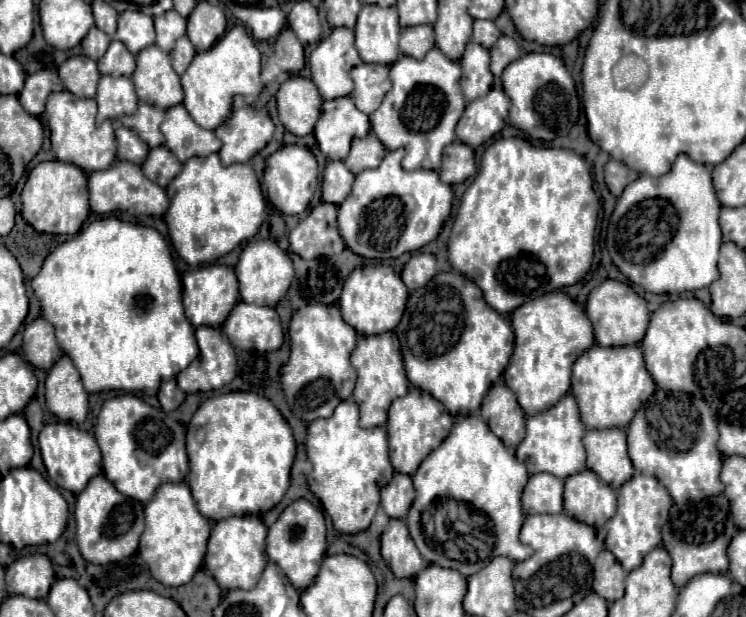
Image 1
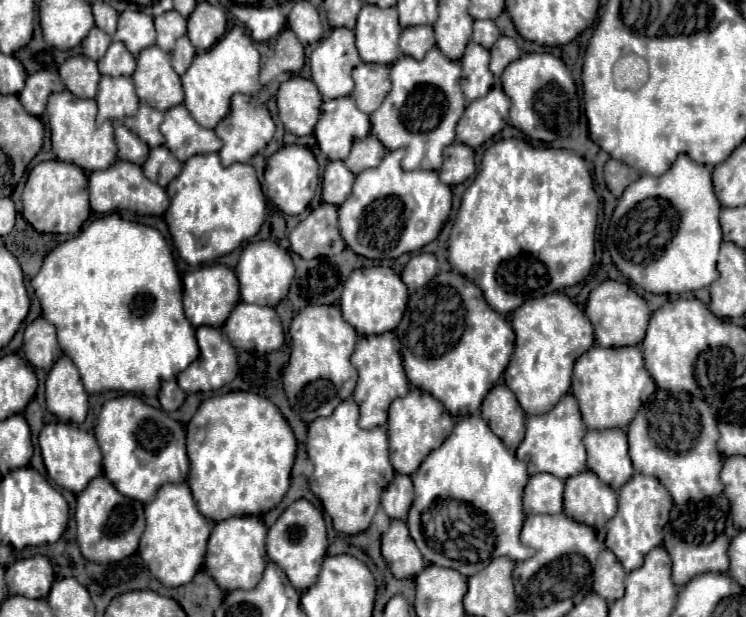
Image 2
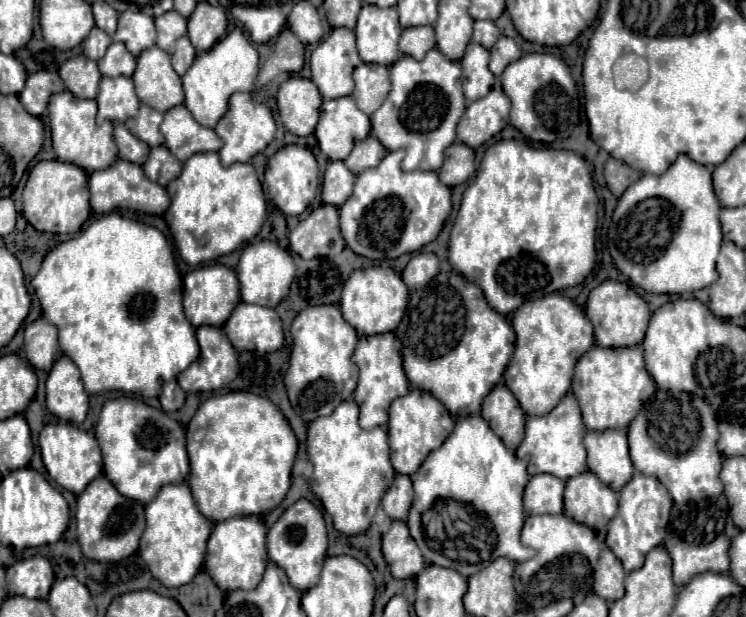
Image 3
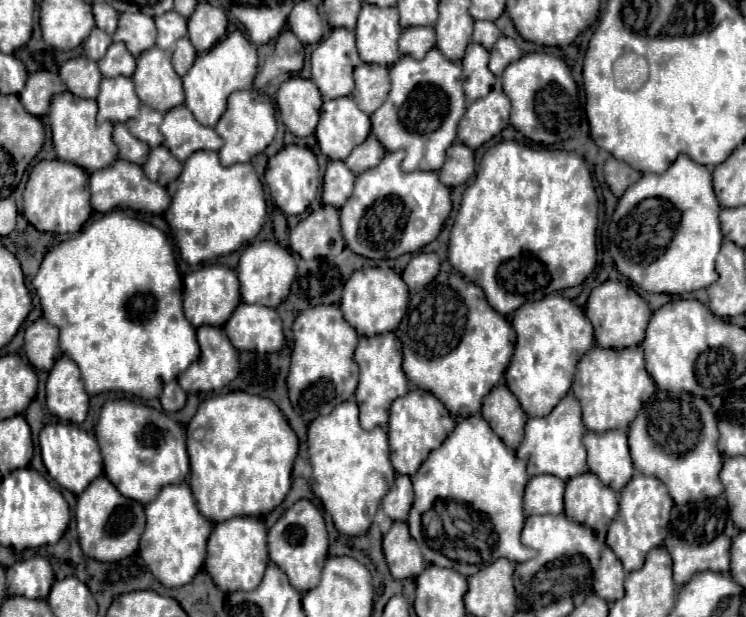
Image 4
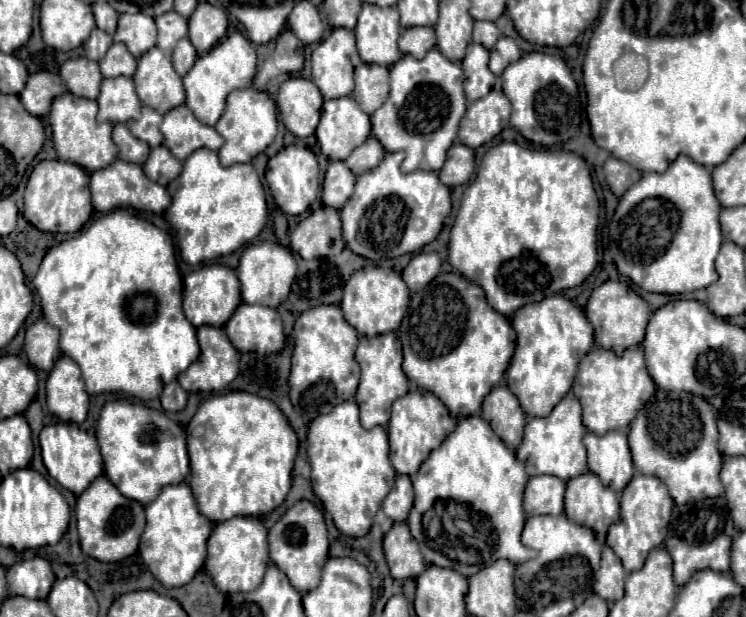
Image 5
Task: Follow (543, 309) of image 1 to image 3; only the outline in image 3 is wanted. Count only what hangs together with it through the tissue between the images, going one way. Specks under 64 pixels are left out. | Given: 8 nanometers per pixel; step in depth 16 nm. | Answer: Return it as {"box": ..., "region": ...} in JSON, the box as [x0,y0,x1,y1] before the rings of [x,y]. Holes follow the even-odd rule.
{"box":[504,292,594,416],"region":[[[554,292],[522,304],[512,314],[512,326],[516,332],[516,352],[506,368],[504,382],[528,416],[542,416],[570,390],[576,360],[594,344],[592,324],[582,308],[564,294]]]}

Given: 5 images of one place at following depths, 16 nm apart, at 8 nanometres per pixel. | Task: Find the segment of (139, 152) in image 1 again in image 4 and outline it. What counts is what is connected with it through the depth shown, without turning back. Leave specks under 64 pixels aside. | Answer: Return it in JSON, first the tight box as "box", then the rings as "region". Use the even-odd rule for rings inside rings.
{"box":[114,124,150,164],"region":[[[124,124],[114,126],[114,142],[120,150],[118,158],[122,158],[122,160],[128,160],[134,164],[144,164],[144,160],[148,158],[148,152],[150,152],[148,144],[144,144],[136,136],[132,136]]]}

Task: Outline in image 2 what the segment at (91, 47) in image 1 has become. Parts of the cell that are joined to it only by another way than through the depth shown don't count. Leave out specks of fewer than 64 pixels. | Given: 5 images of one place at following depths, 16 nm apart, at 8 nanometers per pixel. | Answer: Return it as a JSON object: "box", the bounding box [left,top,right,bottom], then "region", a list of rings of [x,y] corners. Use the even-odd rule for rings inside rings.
{"box":[82,28,112,60],"region":[[[92,28],[92,32],[88,32],[88,36],[82,40],[82,50],[88,58],[92,60],[100,60],[106,52],[106,48],[110,46],[112,38],[106,32],[100,32],[100,28]]]}

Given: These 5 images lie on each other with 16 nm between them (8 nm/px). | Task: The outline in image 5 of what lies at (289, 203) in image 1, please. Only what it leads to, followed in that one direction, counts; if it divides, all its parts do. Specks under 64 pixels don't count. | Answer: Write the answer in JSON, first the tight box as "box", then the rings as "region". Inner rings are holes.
{"box":[266,146,320,216],"region":[[[286,146],[282,148],[276,156],[272,156],[268,160],[268,168],[266,168],[266,182],[270,188],[270,194],[274,198],[274,202],[278,204],[278,208],[286,214],[298,216],[302,212],[308,210],[308,206],[314,202],[316,194],[318,194],[318,186],[320,186],[320,168],[318,168],[318,160],[312,154],[312,150],[308,148],[298,148],[298,146]]]}

